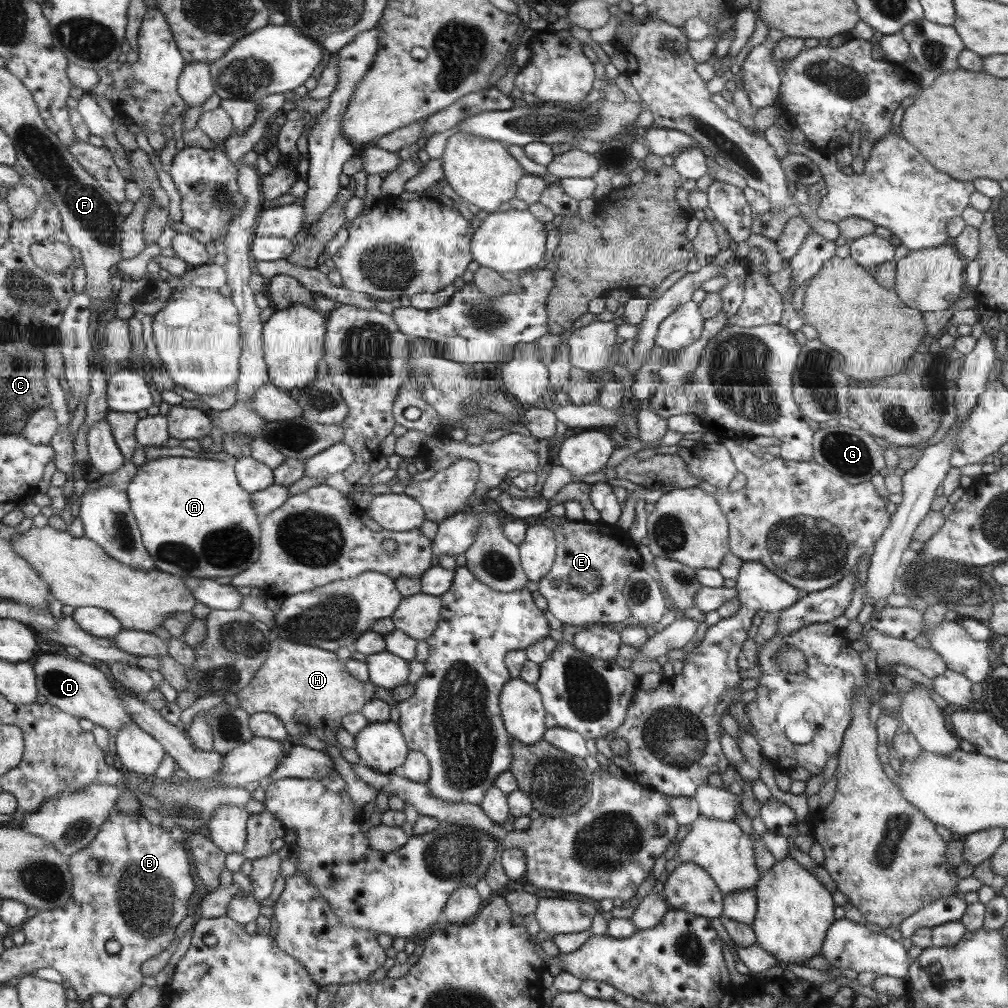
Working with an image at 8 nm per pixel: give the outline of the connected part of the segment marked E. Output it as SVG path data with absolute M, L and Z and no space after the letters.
M564 517L563 523L551 523L550 529L557 538L557 550L550 572L537 581L538 593L546 600L546 610L562 624L581 626L584 624L617 624L629 618L630 612L622 595L622 588L631 572L641 569L641 558L635 544L629 540L627 531L609 530L602 521L595 523L571 522Z

